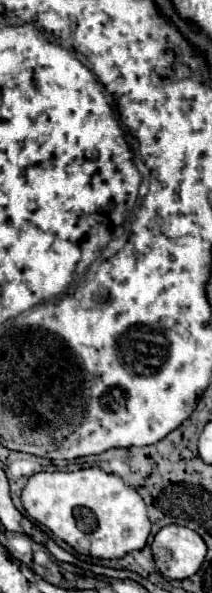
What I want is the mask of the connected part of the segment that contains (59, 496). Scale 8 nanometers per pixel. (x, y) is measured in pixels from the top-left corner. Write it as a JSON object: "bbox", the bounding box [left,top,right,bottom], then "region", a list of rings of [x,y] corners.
{"bbox":[21,467,151,559],"region":[[[97,467],[73,473],[37,473],[29,477],[21,501],[31,519],[51,529],[53,535],[67,541],[77,553],[97,559],[119,559],[143,549],[151,533],[141,495],[133,487],[127,487],[119,475],[105,473]]]}

